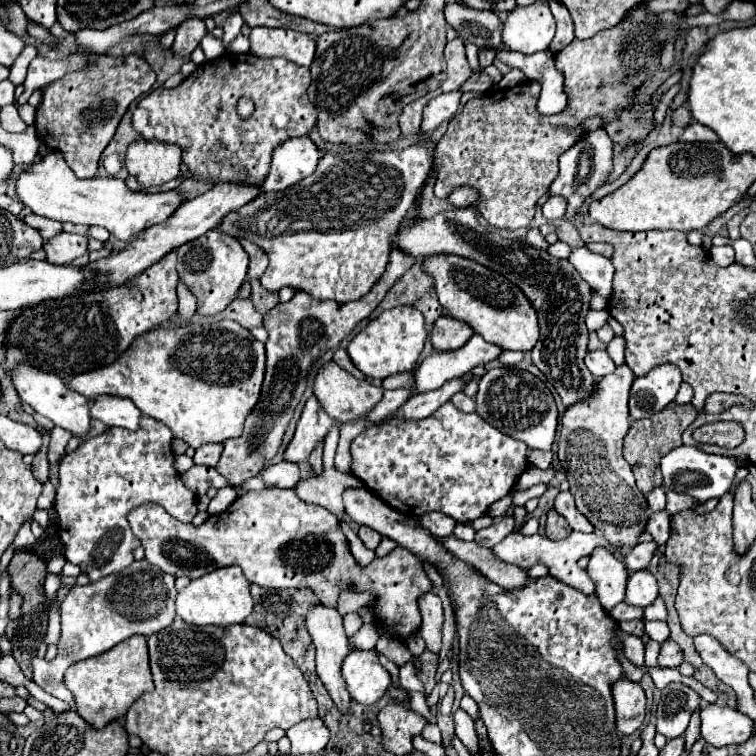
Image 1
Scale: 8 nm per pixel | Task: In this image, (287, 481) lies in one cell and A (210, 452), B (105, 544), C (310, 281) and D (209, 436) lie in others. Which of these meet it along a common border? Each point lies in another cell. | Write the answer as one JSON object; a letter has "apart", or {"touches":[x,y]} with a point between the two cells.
{"A":"apart","B":"apart","C":"apart","D":"apart"}

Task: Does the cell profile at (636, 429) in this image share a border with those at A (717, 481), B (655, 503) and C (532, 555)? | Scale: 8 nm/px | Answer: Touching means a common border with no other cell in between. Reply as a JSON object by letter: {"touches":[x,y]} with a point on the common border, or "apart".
{"A":{"touches":[661,458]},"B":{"touches":[653,487]},"C":"apart"}

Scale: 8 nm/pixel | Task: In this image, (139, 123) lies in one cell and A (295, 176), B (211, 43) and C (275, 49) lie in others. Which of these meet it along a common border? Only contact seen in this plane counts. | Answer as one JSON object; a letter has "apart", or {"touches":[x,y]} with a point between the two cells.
{"A":{"touches":[274,151]},"B":{"touches":[215,58]},"C":{"touches":[281,57]}}

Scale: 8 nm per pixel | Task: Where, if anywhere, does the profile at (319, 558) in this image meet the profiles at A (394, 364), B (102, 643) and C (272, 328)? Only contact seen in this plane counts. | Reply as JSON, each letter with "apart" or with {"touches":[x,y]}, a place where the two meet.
{"A":"apart","B":{"touches":[159,568]},"C":{"touches":[246,480]}}

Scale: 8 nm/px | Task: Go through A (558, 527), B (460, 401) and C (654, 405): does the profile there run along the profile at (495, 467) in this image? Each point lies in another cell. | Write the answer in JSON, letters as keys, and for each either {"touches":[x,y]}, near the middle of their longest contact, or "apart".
{"A":"apart","B":{"touches":[459,410]},"C":"apart"}

